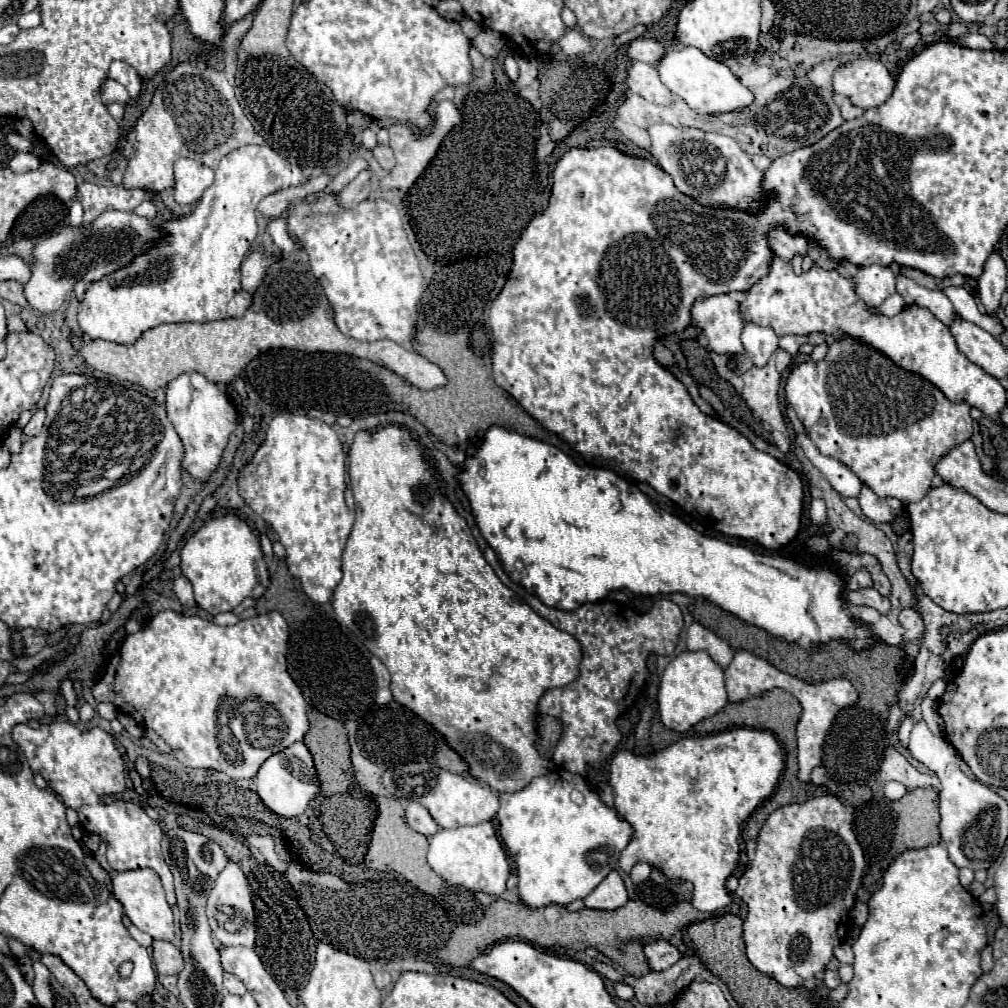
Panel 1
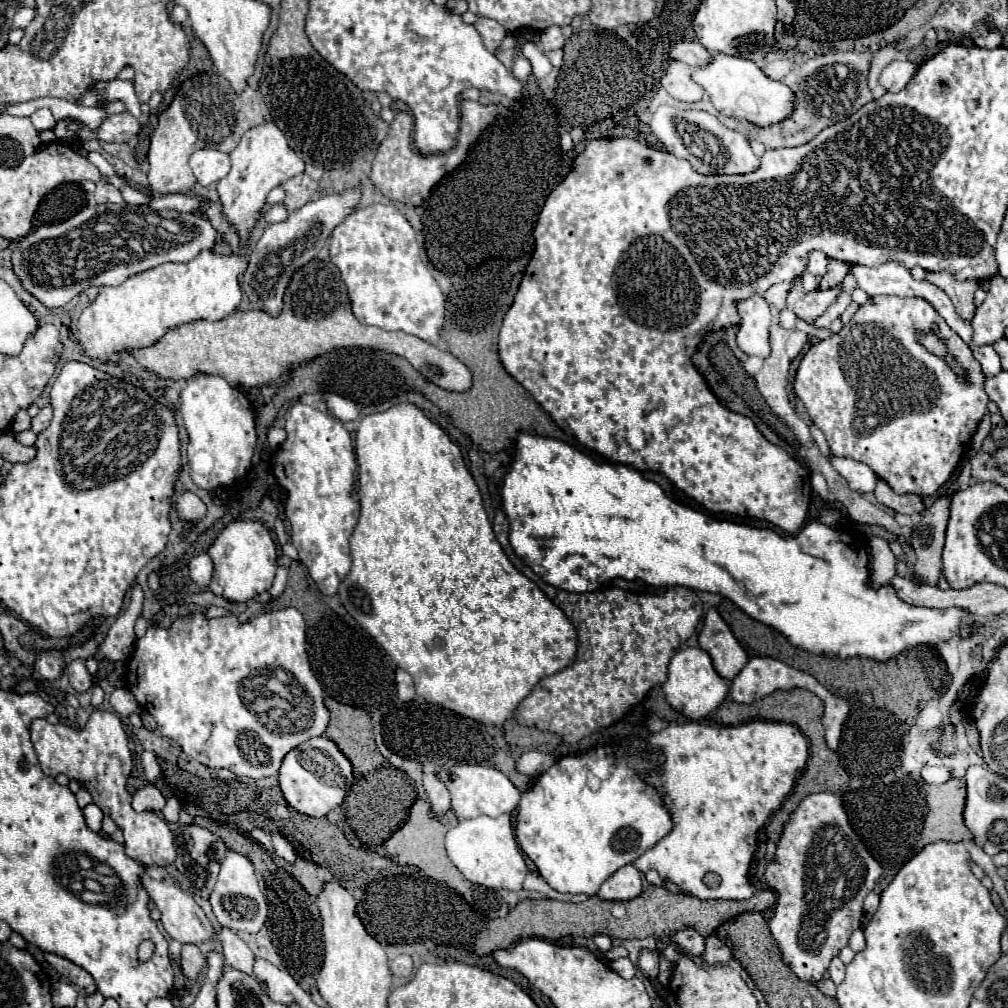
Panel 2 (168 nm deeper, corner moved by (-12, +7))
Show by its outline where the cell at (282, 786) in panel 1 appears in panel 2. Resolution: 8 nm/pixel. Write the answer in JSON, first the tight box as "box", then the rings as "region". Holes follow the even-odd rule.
{"box":[278,736,354,818],"region":[[[318,736],[304,742],[302,748],[294,748],[284,756],[278,772],[278,782],[286,802],[294,810],[306,816],[324,818],[332,808],[342,804],[348,788],[354,784],[354,776],[350,762],[346,756],[342,756],[338,746],[326,736]]]}

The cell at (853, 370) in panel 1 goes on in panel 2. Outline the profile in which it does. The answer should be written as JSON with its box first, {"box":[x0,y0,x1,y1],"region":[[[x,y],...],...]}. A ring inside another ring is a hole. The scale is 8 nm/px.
{"box":[794,296,988,496],"region":[[[876,296],[860,306],[838,334],[820,340],[806,352],[796,372],[794,392],[804,402],[812,422],[824,432],[832,454],[864,462],[898,494],[912,492],[930,496],[950,478],[982,416],[988,412],[988,396],[982,380],[980,364],[970,356],[960,336],[948,328],[926,300]],[[932,324],[940,326],[940,336],[946,340],[950,354],[970,372],[970,384],[962,384],[942,358],[926,352],[926,348],[916,342],[914,332],[930,330]]]}

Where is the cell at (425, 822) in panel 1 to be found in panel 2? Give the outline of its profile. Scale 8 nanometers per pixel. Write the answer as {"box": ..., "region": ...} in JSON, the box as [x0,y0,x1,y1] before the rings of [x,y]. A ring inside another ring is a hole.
{"box":[424,772,450,818],"region":[[[434,772],[424,774],[424,790],[426,790],[432,814],[436,818],[444,816],[450,810],[450,794],[446,792],[446,786],[436,778]]]}

